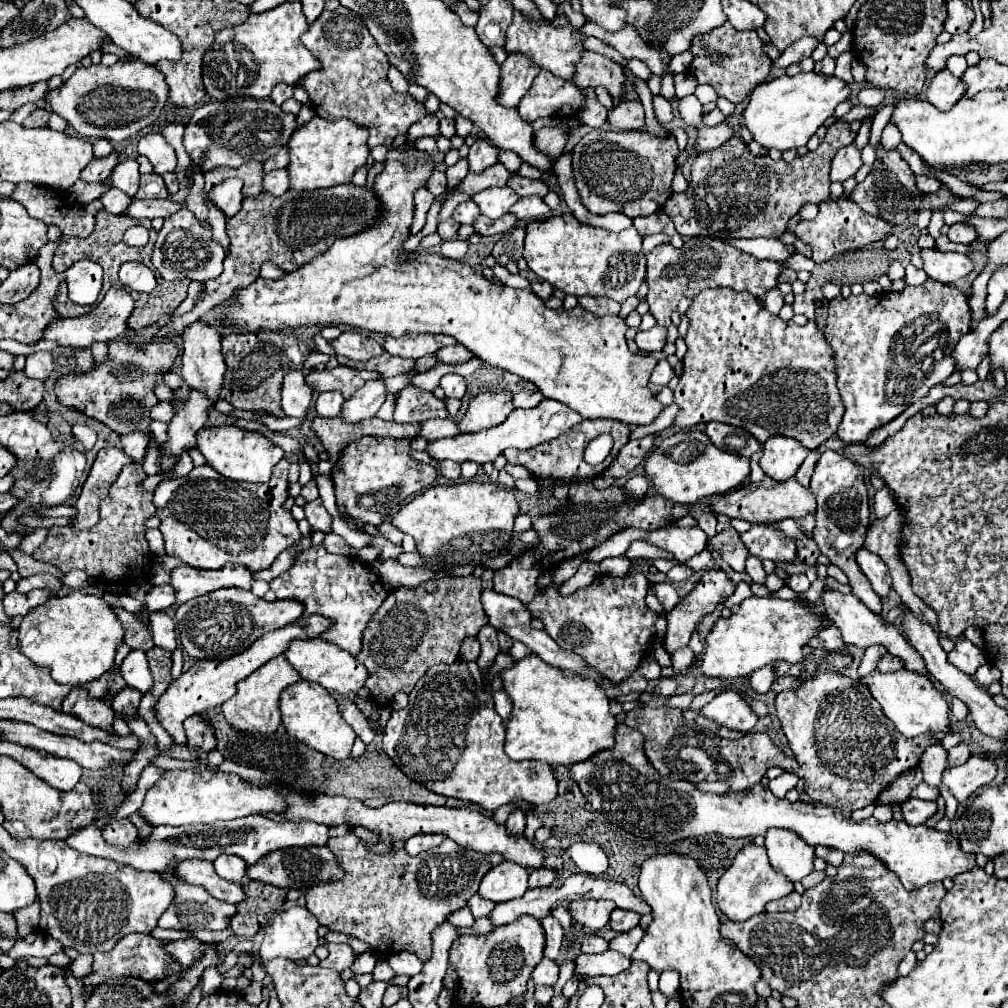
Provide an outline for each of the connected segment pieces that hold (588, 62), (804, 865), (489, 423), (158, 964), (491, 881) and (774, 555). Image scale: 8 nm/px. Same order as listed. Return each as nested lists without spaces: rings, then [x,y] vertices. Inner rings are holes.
[[[581,51],[581,59],[575,67],[575,75],[571,81],[579,89],[603,85],[611,97],[619,97],[621,85],[623,85],[623,69],[619,63],[607,59],[599,53]]]
[[[771,829],[765,835],[765,847],[769,853],[771,867],[785,875],[789,881],[801,881],[813,871],[815,849],[799,835],[787,829]]]
[[[479,393],[469,401],[469,409],[465,417],[457,423],[461,433],[473,433],[487,427],[495,427],[507,419],[507,415],[513,411],[511,393]]]
[[[131,933],[131,935],[123,937],[111,951],[93,955],[95,957],[95,961],[93,961],[93,973],[85,979],[87,993],[91,993],[93,987],[97,987],[99,983],[105,983],[109,979],[117,979],[117,977],[123,977],[123,975],[141,975],[147,981],[151,981],[151,979],[163,979],[169,973],[167,967],[169,967],[169,963],[173,959],[171,959],[169,953],[165,953],[161,949],[161,945],[163,945],[163,941],[153,939],[151,935]]]
[[[503,861],[481,879],[479,895],[497,903],[523,897],[523,893],[527,891],[527,877],[529,875],[521,865],[513,861]]]
[[[753,525],[747,533],[739,535],[751,555],[759,559],[791,563],[795,559],[795,543],[787,539],[777,527]]]

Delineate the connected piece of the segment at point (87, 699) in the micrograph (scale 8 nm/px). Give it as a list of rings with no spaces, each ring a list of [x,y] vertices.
[[[73,687],[67,699],[63,699],[63,711],[77,715],[85,723],[101,729],[113,729],[115,711],[105,701],[89,695],[83,687]]]

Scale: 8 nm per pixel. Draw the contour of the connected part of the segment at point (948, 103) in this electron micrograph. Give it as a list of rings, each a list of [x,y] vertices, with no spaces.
[[[939,71],[925,89],[925,99],[939,111],[949,111],[963,95],[963,81],[953,77],[949,71]]]

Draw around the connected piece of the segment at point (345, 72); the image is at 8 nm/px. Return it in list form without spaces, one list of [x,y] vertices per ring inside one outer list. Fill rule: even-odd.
[[[337,7],[335,11],[323,11],[319,19],[309,27],[309,31],[303,33],[303,45],[321,61],[321,71],[317,75],[315,73],[307,75],[307,79],[303,79],[301,83],[309,91],[313,111],[329,121],[349,119],[361,127],[373,129],[373,143],[367,143],[369,147],[391,145],[397,133],[407,133],[411,123],[425,117],[425,107],[421,103],[413,101],[411,95],[399,95],[393,91],[393,87],[387,81],[387,71],[391,67],[387,63],[387,55],[383,55],[383,51],[375,47],[375,39],[371,39],[367,25],[353,11],[345,7]]]

